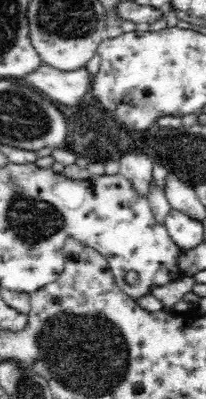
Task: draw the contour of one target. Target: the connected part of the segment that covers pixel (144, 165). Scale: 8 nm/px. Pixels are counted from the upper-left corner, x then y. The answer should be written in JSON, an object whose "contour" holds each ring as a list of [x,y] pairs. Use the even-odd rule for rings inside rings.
{"contour":[[[136,152],[121,156],[119,161],[119,173],[128,180],[131,187],[140,195],[148,196],[152,188],[152,164],[148,156]]]}

